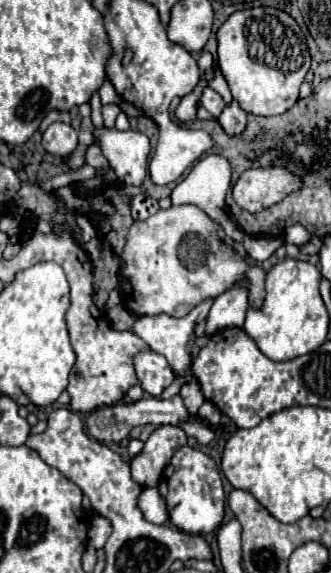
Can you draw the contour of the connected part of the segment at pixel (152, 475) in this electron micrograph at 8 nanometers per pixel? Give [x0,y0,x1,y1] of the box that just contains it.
[130,425,188,487]

